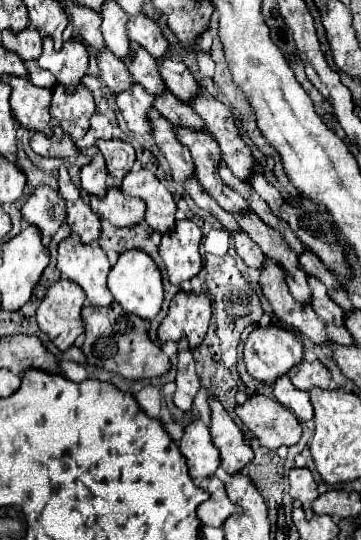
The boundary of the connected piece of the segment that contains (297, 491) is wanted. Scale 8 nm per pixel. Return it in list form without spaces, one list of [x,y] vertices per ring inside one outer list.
[[[293,467],[289,471],[289,495],[301,503],[301,507],[307,513],[307,519],[311,519],[313,517],[311,503],[319,497],[319,493],[317,493],[317,483],[309,469]]]

